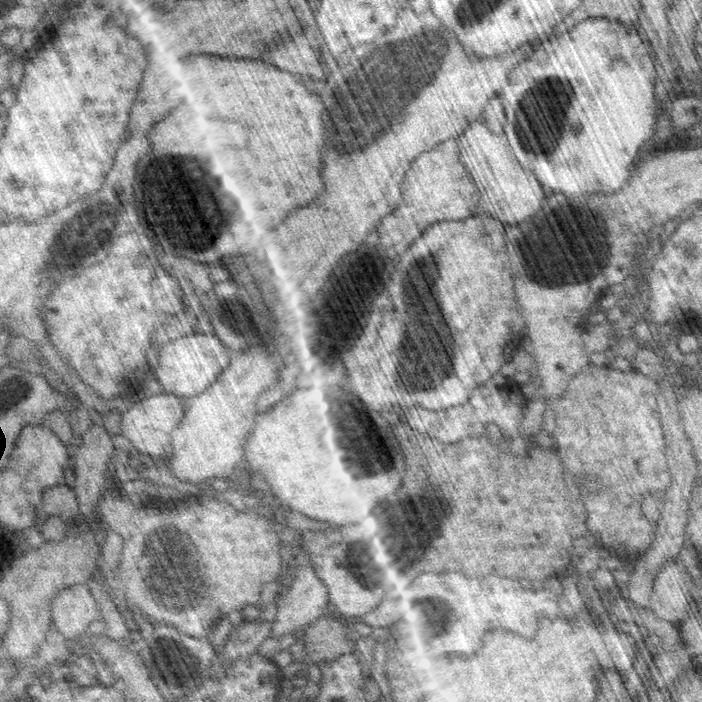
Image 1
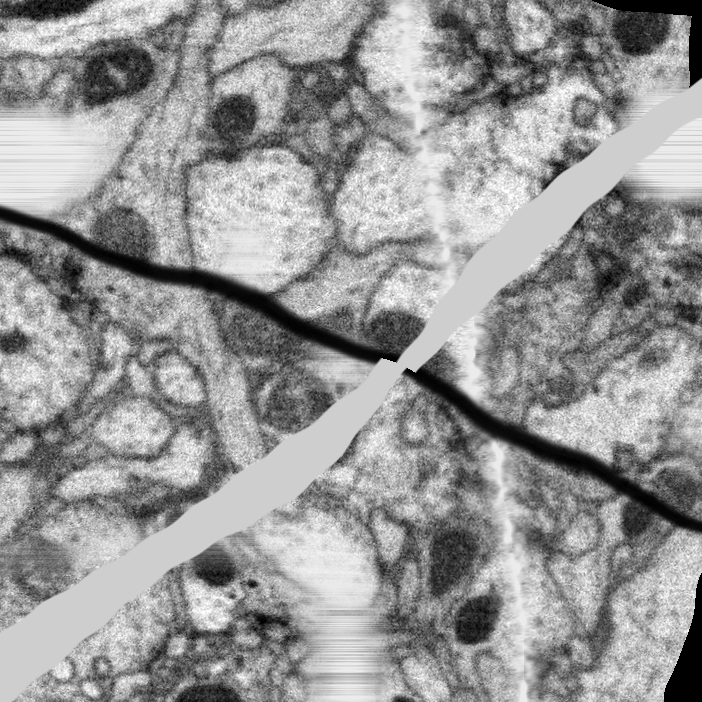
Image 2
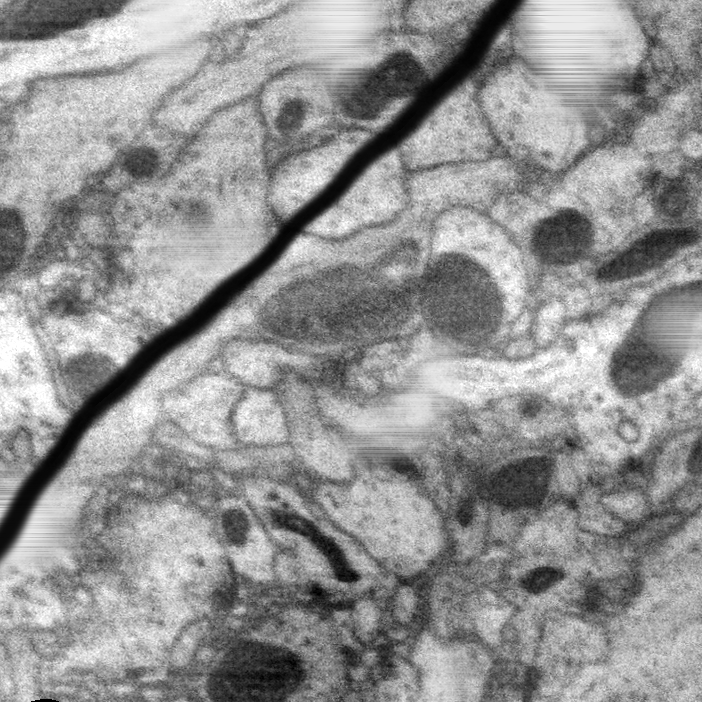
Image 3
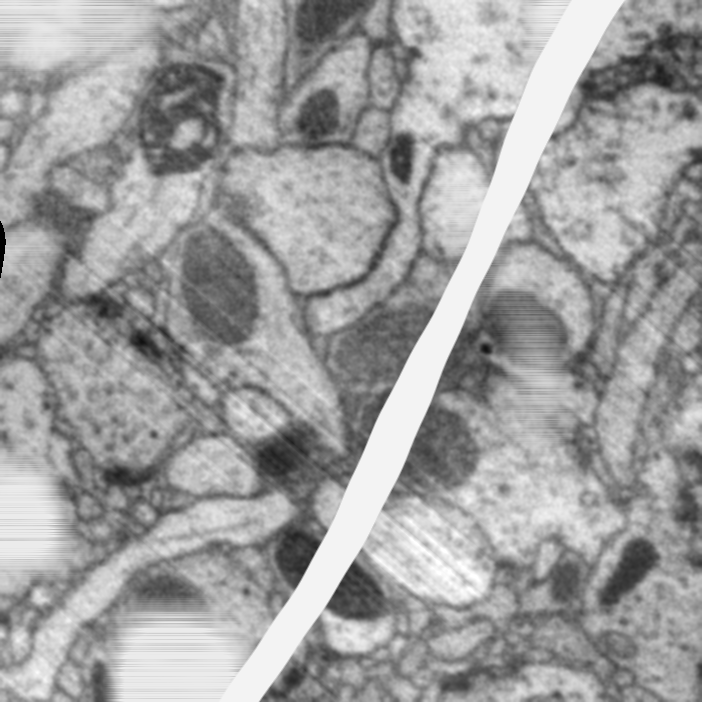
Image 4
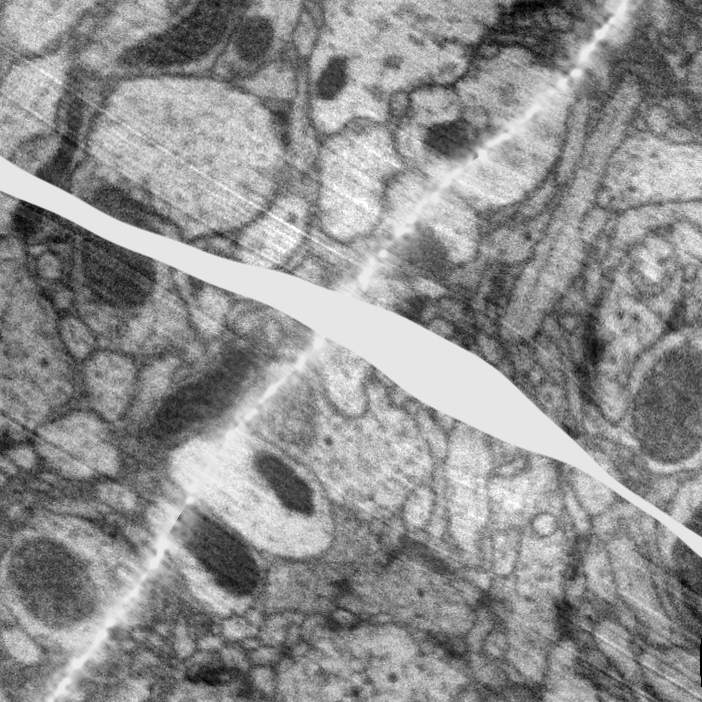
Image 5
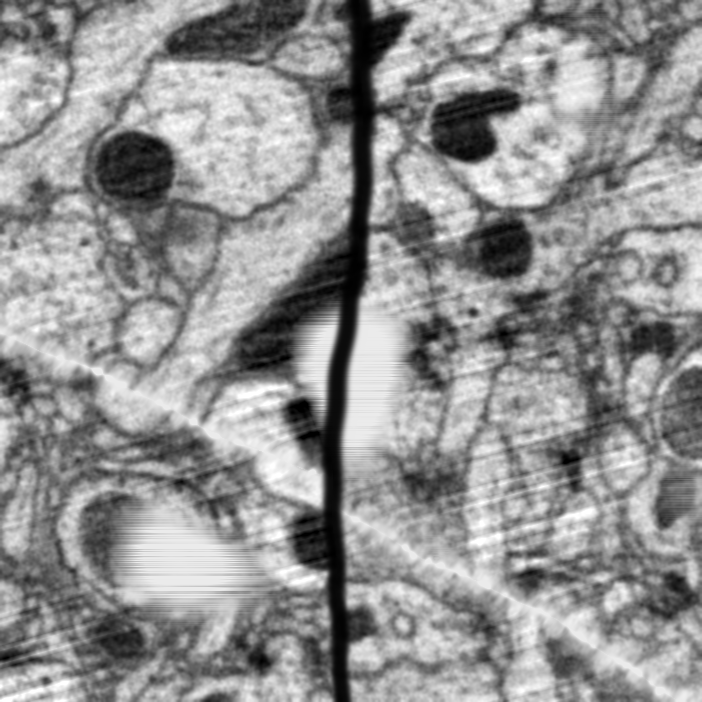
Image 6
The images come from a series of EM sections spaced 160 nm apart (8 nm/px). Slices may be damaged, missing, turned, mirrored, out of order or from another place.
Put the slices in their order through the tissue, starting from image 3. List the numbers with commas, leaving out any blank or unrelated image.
3, 2, 4, 5, 6, 1

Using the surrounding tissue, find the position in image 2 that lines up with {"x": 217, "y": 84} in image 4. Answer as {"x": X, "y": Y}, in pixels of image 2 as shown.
{"x": 153, "y": 62}

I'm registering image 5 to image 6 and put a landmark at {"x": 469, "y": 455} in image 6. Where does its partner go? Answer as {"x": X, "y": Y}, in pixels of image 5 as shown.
{"x": 446, "y": 493}

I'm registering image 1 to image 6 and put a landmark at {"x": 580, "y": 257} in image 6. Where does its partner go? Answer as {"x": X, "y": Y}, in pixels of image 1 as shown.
{"x": 646, "y": 249}

